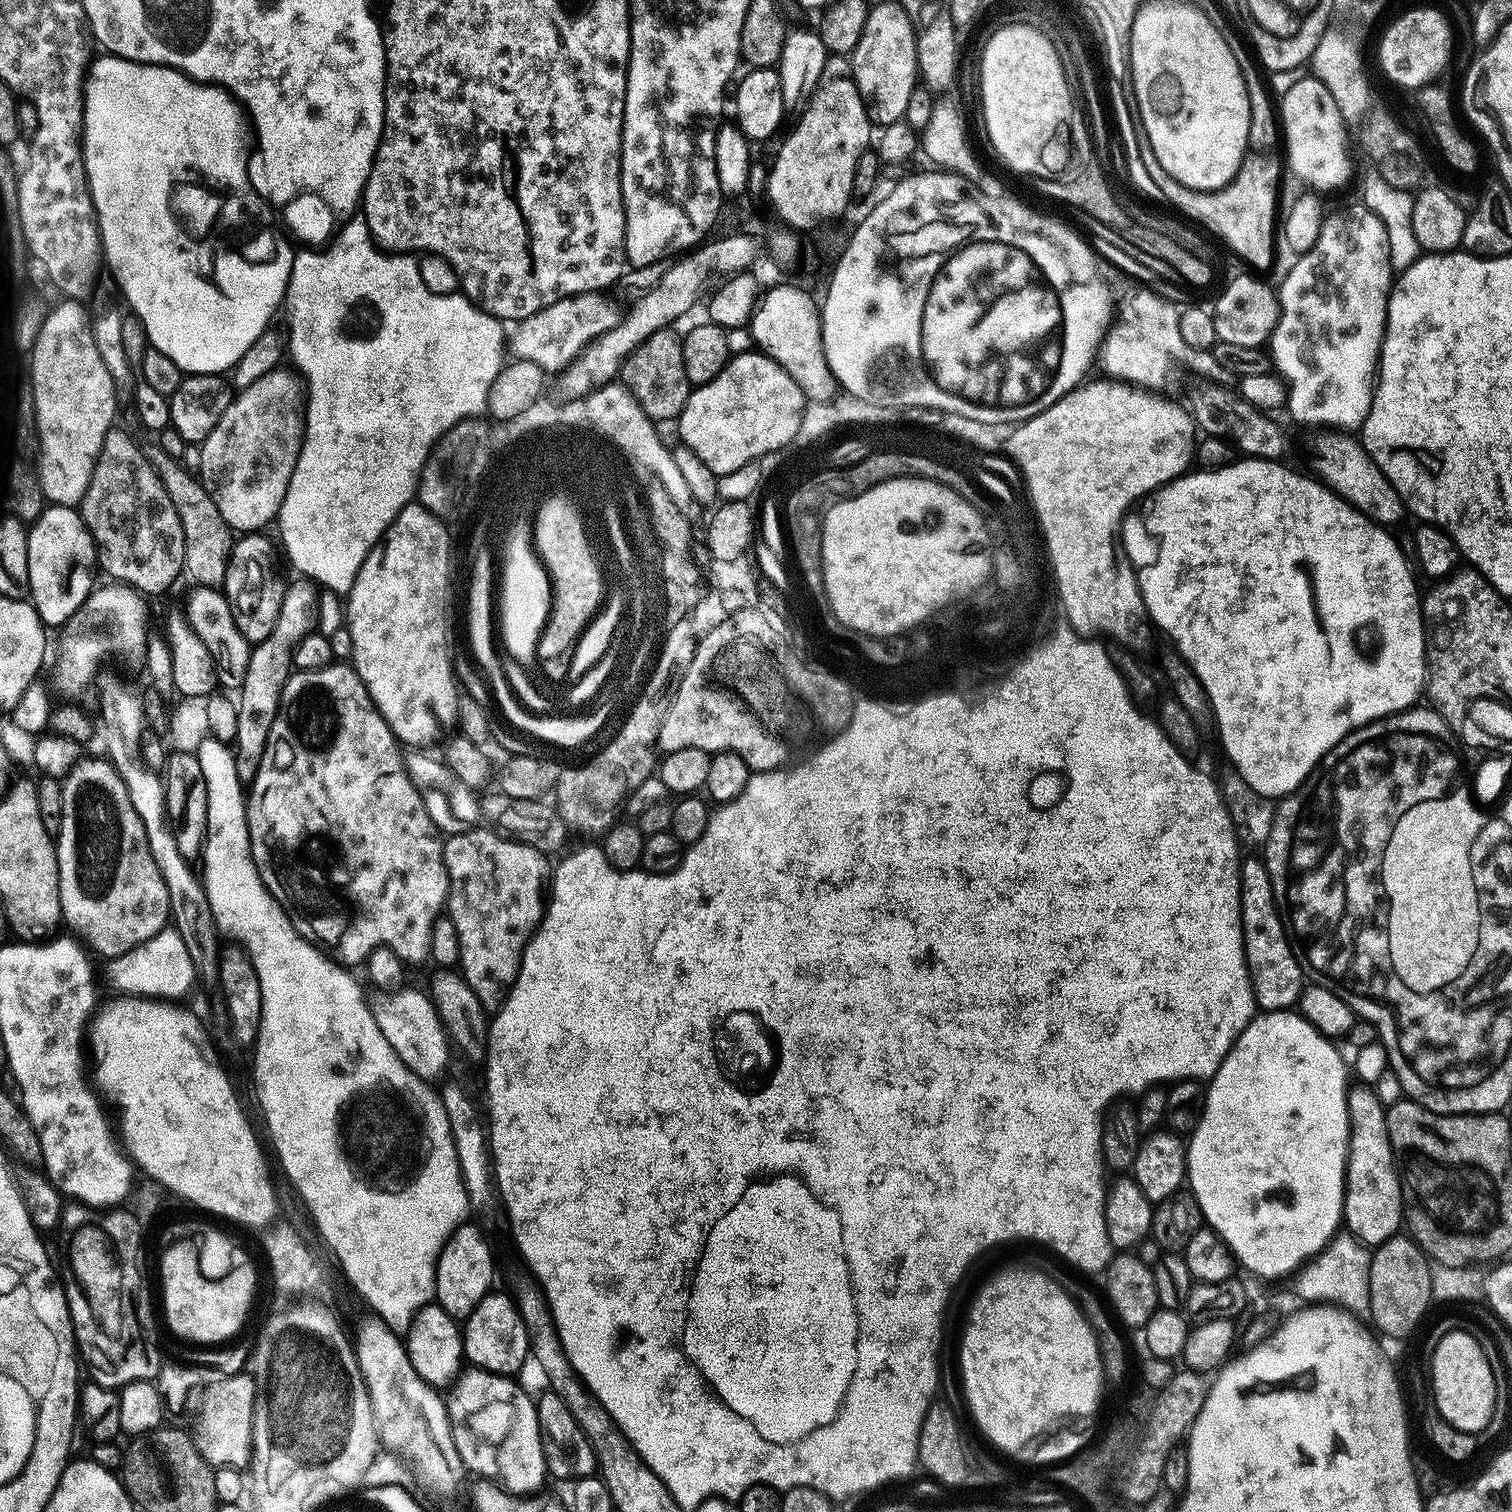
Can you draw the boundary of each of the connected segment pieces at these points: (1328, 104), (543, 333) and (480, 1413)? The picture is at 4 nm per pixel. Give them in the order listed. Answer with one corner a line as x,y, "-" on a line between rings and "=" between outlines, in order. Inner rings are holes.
1315,75
1296,80
1284,92
1278,104
1278,120
1282,125
1282,144
1288,147
1287,167
1304,180
1305,185
1340,188
1352,176
1352,160
1348,157
1346,121
1338,110
1330,90
=
604,292
567,296
554,302
554,306
546,306
538,310
538,314
519,321
510,332
510,352
517,360
534,362
545,373
560,374
592,341
618,327
621,319
619,306
=
475,1366
461,1371
446,1396
448,1421
452,1424
460,1463
467,1471
469,1468
477,1472
477,1477
495,1482
506,1492
530,1496
543,1489
540,1487
546,1481
548,1467
542,1450
536,1400
528,1397
516,1382

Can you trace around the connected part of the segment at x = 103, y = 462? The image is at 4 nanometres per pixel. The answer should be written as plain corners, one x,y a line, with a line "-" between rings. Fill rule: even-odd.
113,426
102,442
90,486
79,502
78,511
96,543
99,571
104,571
108,578
151,598
166,591
177,577
181,577
184,570
184,535
178,510
174,510
174,502
170,502
170,494
166,494
166,486
162,486
162,478
158,478
154,466
148,461
147,451
139,448
132,441
131,434
123,432
120,426

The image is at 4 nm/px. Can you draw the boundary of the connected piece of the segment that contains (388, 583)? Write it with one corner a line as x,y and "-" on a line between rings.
419,503
408,504
396,516
394,523
384,532
384,537
370,550
370,554
362,562
358,574
354,578
354,586
346,594
346,627
353,639
353,654
350,659
351,667
356,669
362,682
366,686
368,696
374,702
374,706
382,714
382,718
390,726
401,745
426,744
440,730
440,724
457,723
456,711
461,693
458,691
457,676
454,671
453,653
448,653
448,616
444,611
449,610
452,604
448,598
448,570
454,566
452,559
452,540
444,529
445,521
441,517
433,516

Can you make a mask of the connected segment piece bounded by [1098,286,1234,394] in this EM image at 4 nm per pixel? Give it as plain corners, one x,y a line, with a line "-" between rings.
1140,286
1137,292
1119,297
1114,308
1114,319
1100,342
1098,364
1104,367
1103,375
1113,380
1122,380
1141,390
1151,390
1160,394
1164,387
1175,378
1172,360
1180,368
1197,372
1208,384
1228,386
1233,383
1231,374
1213,358
1211,351
1200,351
1182,340
1179,330
1181,309
1162,297
1159,291
1147,292

